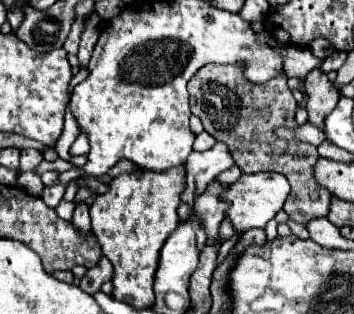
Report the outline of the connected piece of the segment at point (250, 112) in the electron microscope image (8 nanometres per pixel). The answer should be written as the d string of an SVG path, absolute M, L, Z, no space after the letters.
M207 64L195 72L189 80L191 112L201 118L205 130L213 134L219 142L225 142L243 172L279 172L291 184L291 194L283 206L291 220L307 224L313 218L327 216L331 194L323 190L313 178L313 164L319 154L317 148L305 142L287 142L273 134L277 126L297 128L295 110L297 102L291 88L287 86L287 76L275 76L267 84L247 84L243 76L243 64Z

